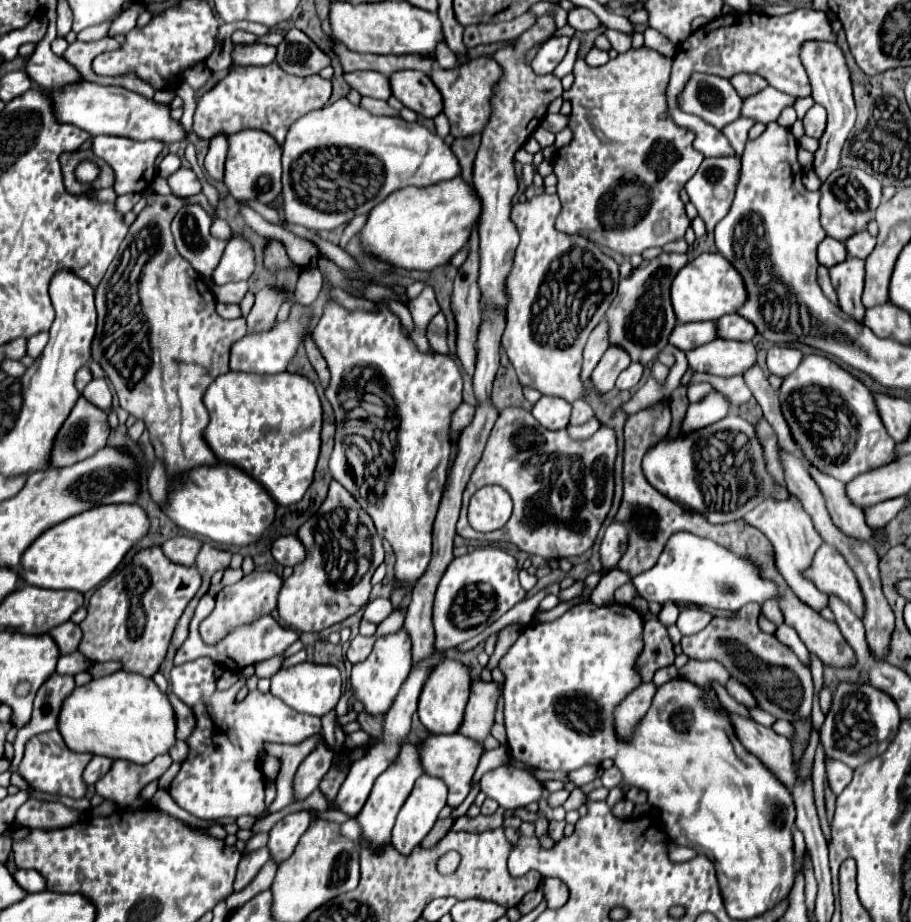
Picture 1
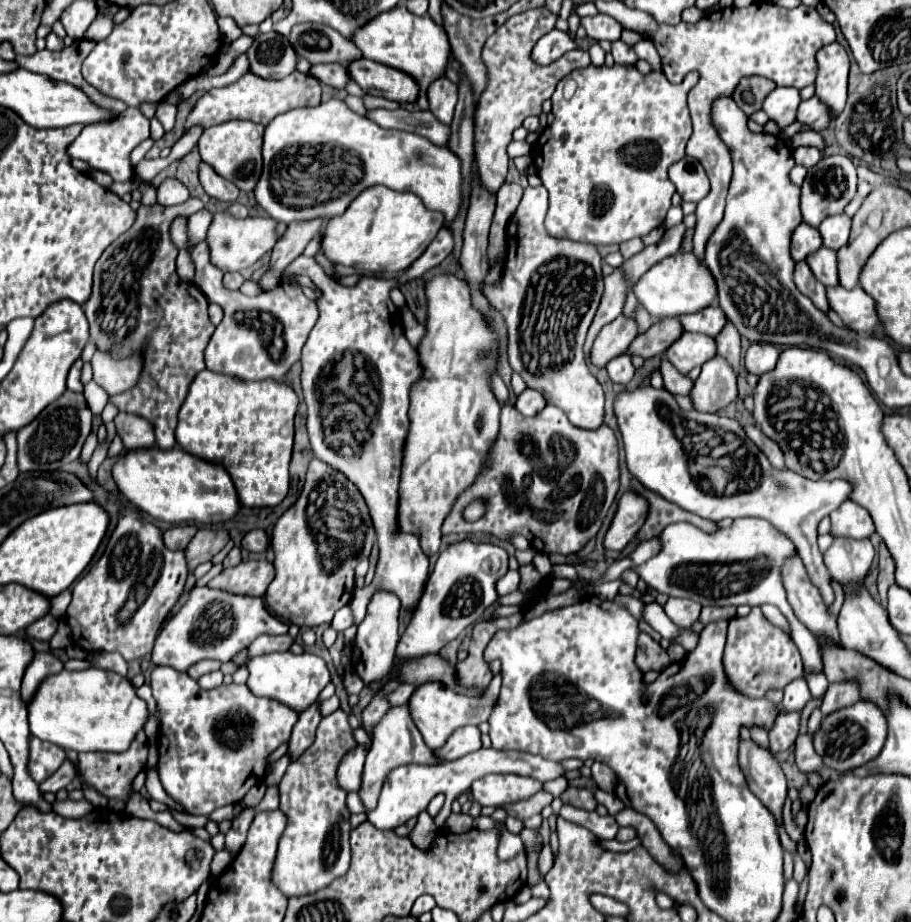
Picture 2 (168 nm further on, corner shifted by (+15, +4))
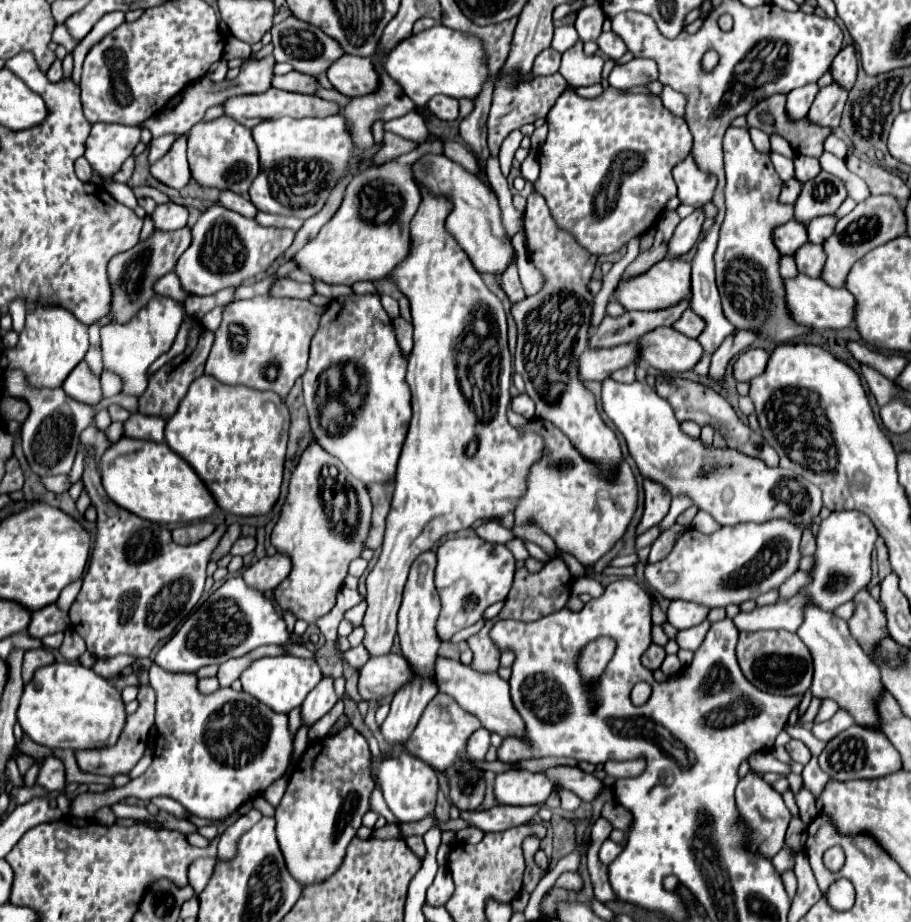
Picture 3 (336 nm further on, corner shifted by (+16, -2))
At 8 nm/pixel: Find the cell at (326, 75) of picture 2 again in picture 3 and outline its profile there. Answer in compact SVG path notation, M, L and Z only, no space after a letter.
M296 70L284 74L284 76L272 76L272 88L286 90L286 92L300 92L300 94L314 94L318 88L318 82L314 76L300 74Z

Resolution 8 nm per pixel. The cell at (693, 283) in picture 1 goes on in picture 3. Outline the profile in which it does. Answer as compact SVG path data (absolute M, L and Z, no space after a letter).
M664 258L644 274L620 282L614 290L614 298L624 306L624 310L668 308L670 304L684 300L684 296L690 296L690 264L680 258Z

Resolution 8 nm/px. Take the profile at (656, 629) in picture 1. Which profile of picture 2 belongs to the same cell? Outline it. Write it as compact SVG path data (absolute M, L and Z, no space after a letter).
M639 632L639 644L637 644L637 656L635 656L635 664L639 666L641 672L661 672L663 668L667 668L671 664L667 652L659 646L659 642L655 642L647 632Z

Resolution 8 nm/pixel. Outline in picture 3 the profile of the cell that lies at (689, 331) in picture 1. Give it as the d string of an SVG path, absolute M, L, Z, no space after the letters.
M634 342L616 348L586 348L578 360L578 378L580 382L588 380L602 382L614 370L628 366L636 358L638 352Z

